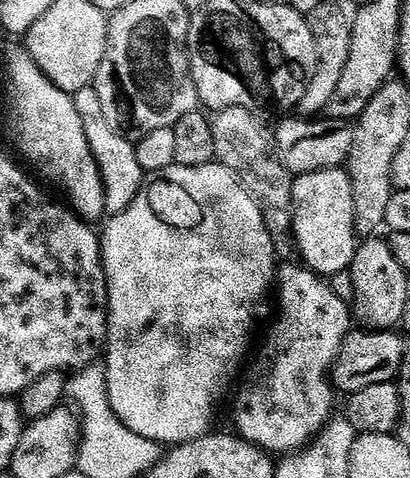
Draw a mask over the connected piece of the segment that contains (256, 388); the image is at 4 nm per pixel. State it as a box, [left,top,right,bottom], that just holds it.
[232,266,354,457]

